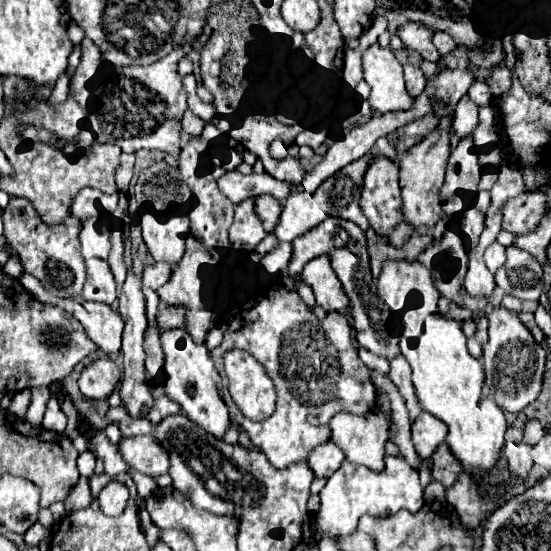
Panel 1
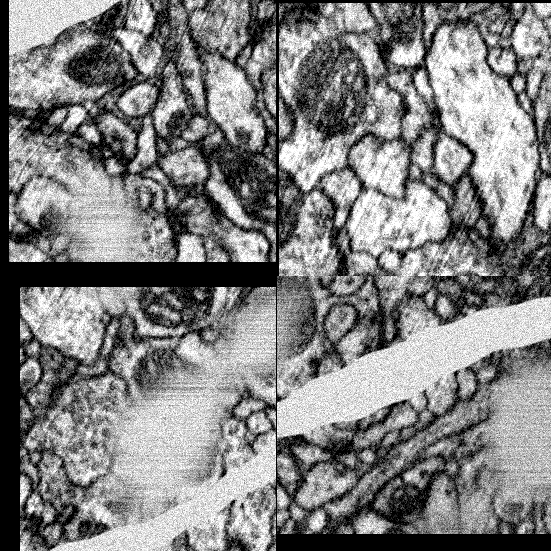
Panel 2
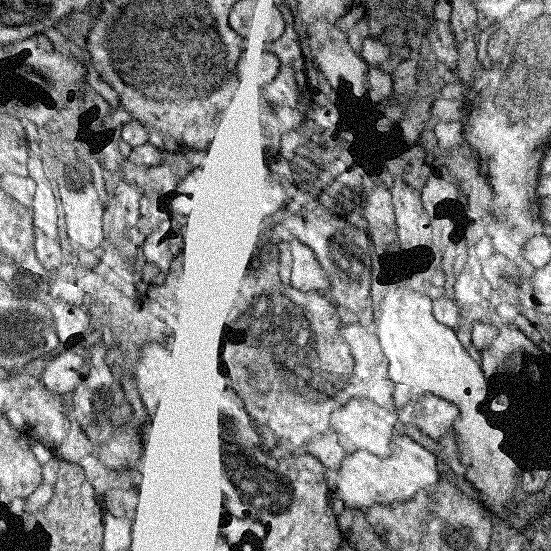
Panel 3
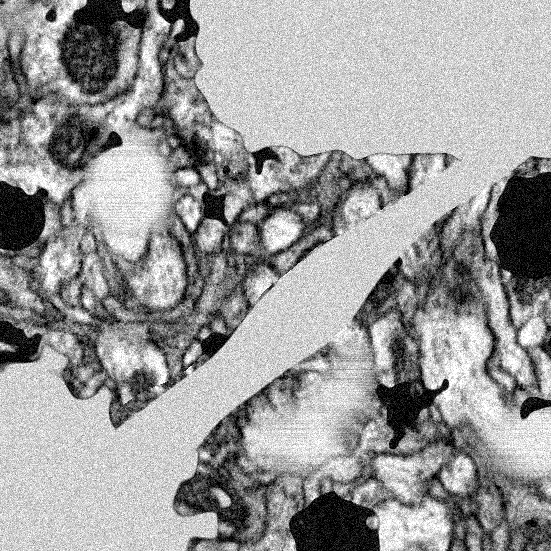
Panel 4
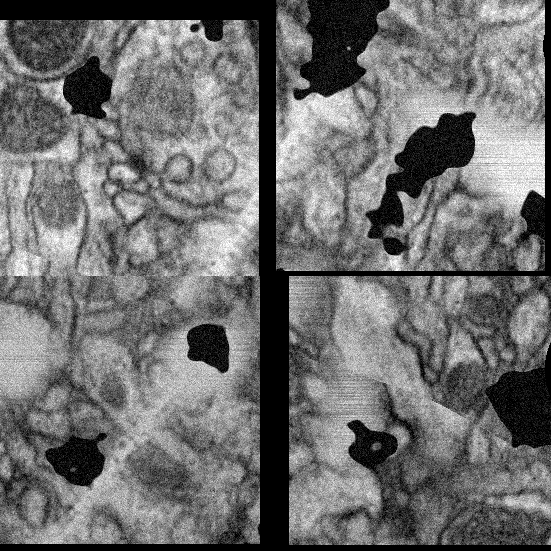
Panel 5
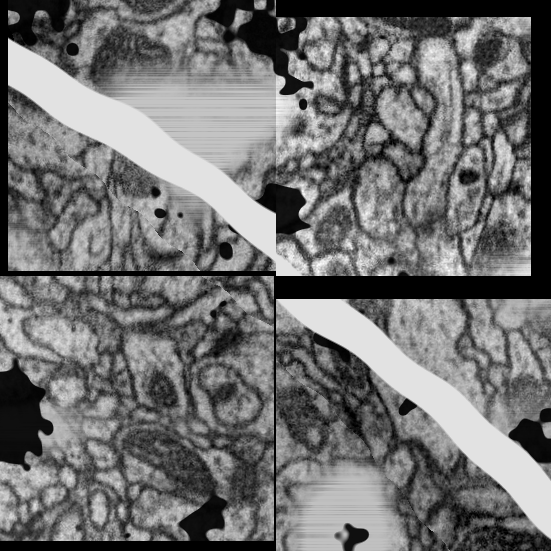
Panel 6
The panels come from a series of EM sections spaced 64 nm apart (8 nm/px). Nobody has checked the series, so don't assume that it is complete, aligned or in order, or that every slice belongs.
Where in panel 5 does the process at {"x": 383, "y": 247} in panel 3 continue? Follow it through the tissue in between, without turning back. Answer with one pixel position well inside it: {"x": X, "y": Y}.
{"x": 324, "y": 217}

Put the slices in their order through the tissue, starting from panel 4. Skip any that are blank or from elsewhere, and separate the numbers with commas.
4, 6, 5, 1, 2, 3

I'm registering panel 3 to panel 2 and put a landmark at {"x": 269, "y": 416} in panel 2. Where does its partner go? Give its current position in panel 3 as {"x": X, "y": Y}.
{"x": 145, "y": 128}

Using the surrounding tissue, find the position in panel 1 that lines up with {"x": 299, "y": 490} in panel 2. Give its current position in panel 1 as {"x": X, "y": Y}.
{"x": 272, "y": 225}

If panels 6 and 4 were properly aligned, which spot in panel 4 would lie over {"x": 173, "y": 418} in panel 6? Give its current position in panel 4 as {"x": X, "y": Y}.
{"x": 224, "y": 456}

